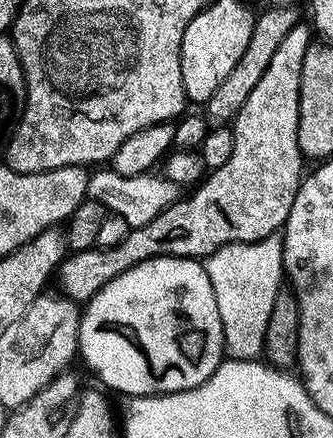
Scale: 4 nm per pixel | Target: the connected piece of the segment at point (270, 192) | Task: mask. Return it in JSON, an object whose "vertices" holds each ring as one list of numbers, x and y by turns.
{"vertices":[[300,21,285,33,277,53,273,53,261,81,249,93,245,105,235,114,233,120,233,151,229,161,220,168,212,170,209,177,204,178,190,193,184,194,176,203,169,205,149,225,132,227,130,233,117,245,100,247,98,245,84,251,74,251,59,265,57,283,62,294,68,299,75,300,76,304,85,305,98,293,101,288,113,277,125,273,125,269,133,269,146,259,161,257,162,255,176,255,182,259,198,259,211,255,218,247,230,243,252,243,261,241,265,237,276,234,286,223,289,209,293,209,293,201,297,197,299,184,305,178,303,163,305,156,299,151,297,129,299,128,299,90,301,89,301,65,305,61,305,53,311,48,313,36]]}

